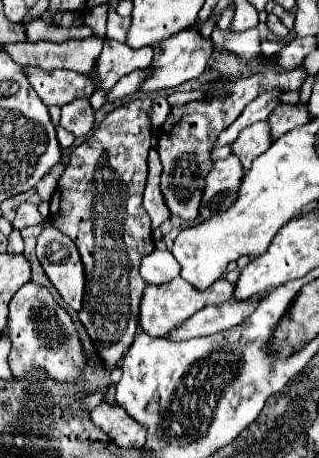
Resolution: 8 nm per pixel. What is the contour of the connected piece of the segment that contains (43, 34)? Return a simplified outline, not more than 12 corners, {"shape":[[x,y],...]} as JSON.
{"shape":[[41,19],[26,28],[30,42],[60,43],[92,36],[86,25],[62,28]]}

